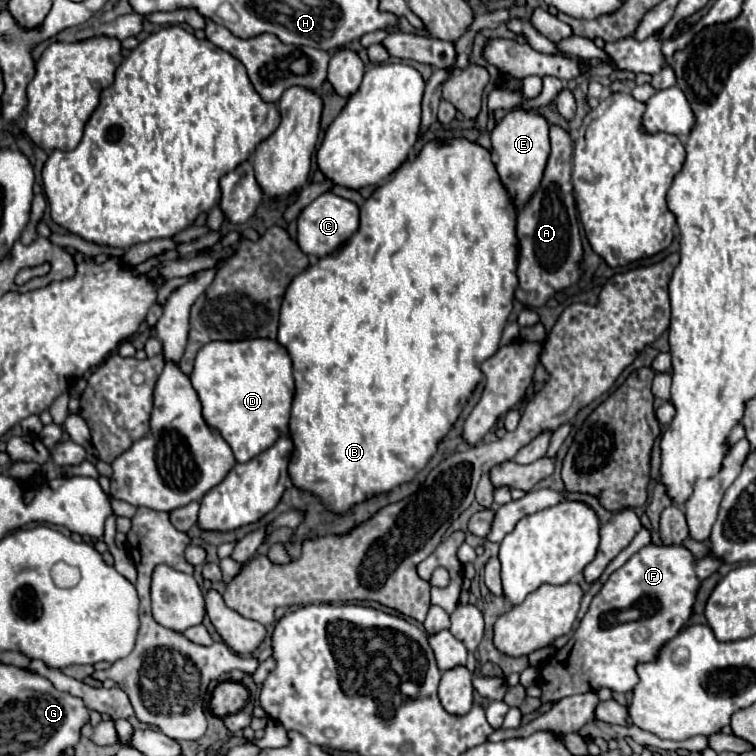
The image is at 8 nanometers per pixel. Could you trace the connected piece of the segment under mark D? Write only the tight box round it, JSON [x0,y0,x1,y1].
[190,341,294,463]

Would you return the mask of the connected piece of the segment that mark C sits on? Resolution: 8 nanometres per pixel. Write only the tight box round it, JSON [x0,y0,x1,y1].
[298,193,358,257]

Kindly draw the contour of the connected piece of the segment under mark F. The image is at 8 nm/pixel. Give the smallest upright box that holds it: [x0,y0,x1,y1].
[540,543,723,703]

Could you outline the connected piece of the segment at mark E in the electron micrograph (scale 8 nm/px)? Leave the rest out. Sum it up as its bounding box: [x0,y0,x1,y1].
[490,109,550,207]

